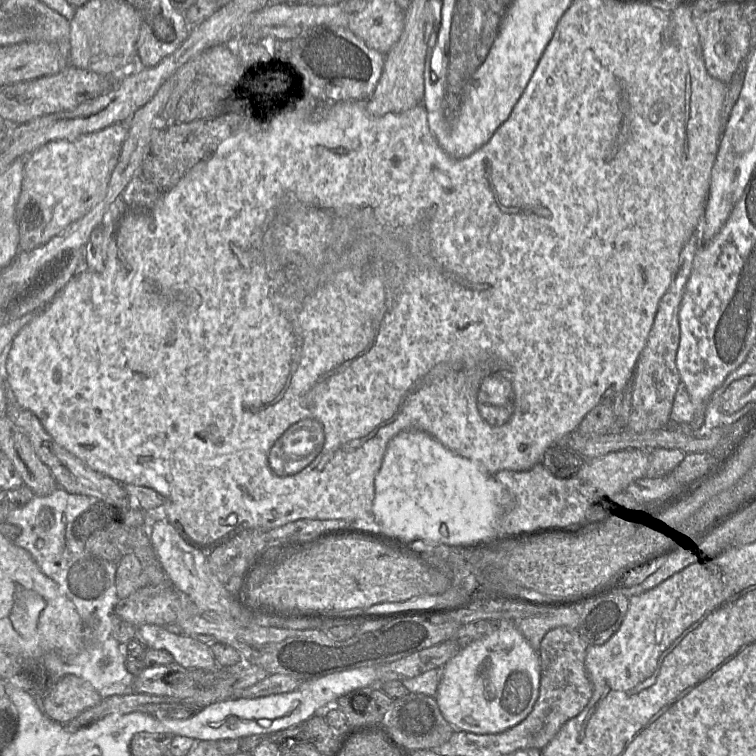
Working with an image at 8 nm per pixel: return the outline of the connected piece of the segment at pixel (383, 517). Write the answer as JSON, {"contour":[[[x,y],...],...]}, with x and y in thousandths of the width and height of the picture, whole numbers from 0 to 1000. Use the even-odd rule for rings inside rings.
{"contour":[[[534,570],[515,583],[495,635],[495,696],[540,714],[545,722],[565,733],[587,731],[601,737],[624,733],[612,724],[656,708],[660,683],[675,669],[675,652],[635,614],[602,601],[574,578],[557,570]]]}

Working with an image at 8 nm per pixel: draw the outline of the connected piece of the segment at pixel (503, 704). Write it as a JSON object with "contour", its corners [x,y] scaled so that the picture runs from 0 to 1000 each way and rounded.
{"contour":[[[660,820],[656,831],[615,856],[583,884],[577,927],[589,952],[602,967],[657,971],[692,954],[705,939],[714,913],[714,873],[709,861],[681,827],[684,821]]]}

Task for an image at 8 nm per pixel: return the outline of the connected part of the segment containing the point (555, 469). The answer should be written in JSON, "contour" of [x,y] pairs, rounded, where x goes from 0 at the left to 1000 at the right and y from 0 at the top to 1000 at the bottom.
{"contour":[[[730,589],[720,599],[716,614],[738,632],[762,627],[775,611],[774,603],[753,589]]]}

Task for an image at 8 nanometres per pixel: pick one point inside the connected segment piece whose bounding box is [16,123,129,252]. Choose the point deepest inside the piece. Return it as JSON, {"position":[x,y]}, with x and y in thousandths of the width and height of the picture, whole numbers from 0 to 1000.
{"position":[83,238]}

